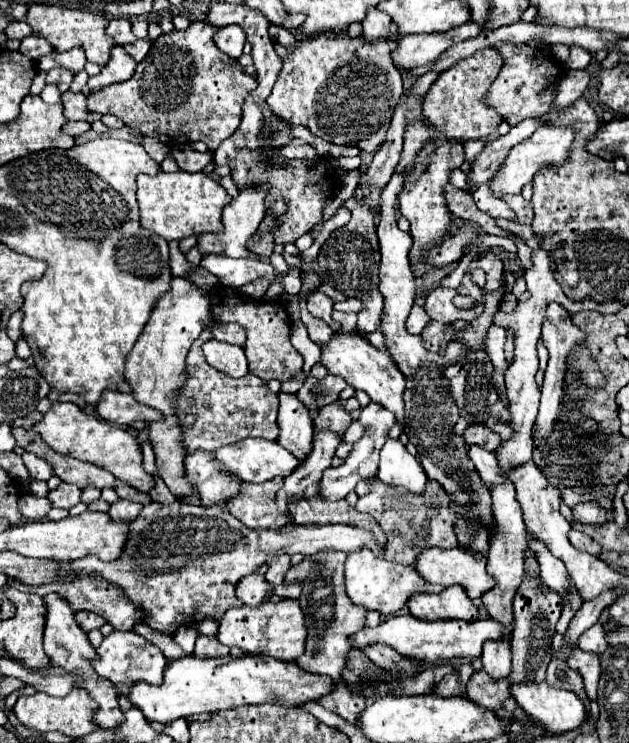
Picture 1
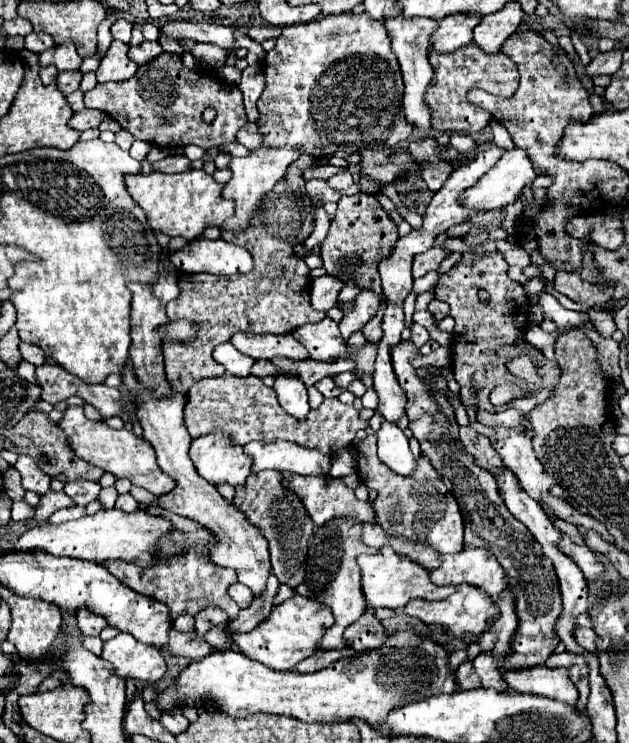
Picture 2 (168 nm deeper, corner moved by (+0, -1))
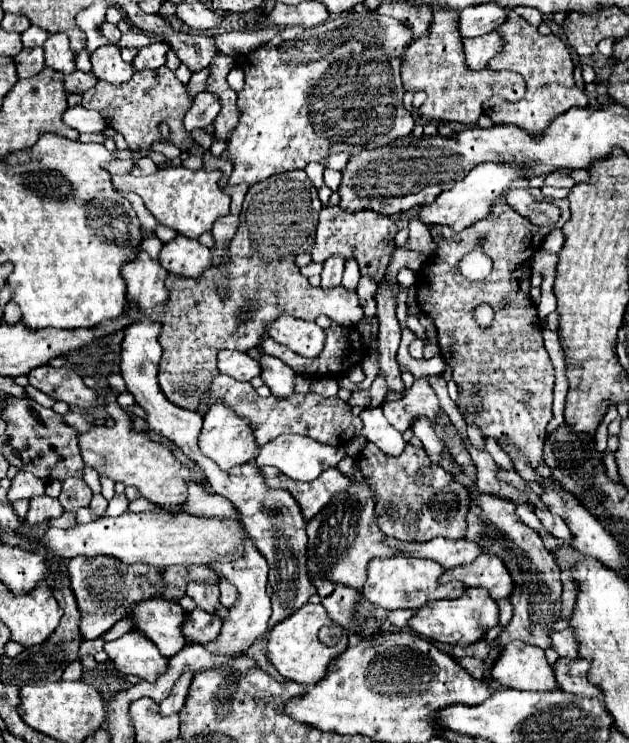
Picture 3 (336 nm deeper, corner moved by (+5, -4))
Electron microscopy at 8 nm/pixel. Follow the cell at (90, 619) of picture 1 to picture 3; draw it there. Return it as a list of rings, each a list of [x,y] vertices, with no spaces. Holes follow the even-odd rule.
[[[75,557],[67,563],[71,589],[81,611],[81,635],[83,639],[97,639],[111,629],[133,603],[155,597],[161,591],[161,569],[149,565],[125,565],[113,557]]]

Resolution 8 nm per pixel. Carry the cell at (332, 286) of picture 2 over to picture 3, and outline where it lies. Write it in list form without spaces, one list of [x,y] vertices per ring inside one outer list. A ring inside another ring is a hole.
[[[333,255],[323,263],[323,273],[321,273],[321,287],[323,289],[333,289],[333,287],[341,285],[343,265],[345,265],[345,261],[339,255]]]

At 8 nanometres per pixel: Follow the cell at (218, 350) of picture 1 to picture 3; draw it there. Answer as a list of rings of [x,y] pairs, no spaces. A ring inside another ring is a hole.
[[[223,349],[219,351],[219,371],[237,381],[251,381],[255,375],[261,373],[261,367],[247,353]]]

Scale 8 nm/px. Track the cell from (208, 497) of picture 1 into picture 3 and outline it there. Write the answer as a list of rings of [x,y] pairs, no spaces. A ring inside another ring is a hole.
[[[219,401],[203,417],[203,429],[199,435],[199,449],[205,457],[213,459],[221,467],[221,471],[229,471],[237,465],[251,461],[253,457],[257,457],[259,445],[253,441],[255,439],[253,439],[253,431],[249,429],[249,423],[245,419],[241,419],[239,415],[233,415],[233,411],[225,409],[225,405]]]

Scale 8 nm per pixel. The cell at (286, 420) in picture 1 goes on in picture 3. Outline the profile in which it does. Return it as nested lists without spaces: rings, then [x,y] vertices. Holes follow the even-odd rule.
[[[261,355],[261,379],[271,389],[271,395],[277,399],[287,399],[295,393],[295,375],[289,365],[285,365],[281,359]]]

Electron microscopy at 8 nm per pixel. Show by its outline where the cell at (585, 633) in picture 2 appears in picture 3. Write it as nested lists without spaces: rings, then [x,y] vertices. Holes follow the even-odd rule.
[[[567,627],[565,631],[555,631],[555,633],[551,633],[551,639],[553,639],[553,649],[561,657],[569,657],[569,659],[579,657],[579,647],[577,647],[577,639],[575,639],[573,629]]]

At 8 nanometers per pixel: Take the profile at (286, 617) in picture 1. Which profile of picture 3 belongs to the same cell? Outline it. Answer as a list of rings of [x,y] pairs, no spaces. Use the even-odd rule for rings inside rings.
[[[305,603],[305,607],[301,607],[299,611],[289,615],[289,619],[283,619],[281,623],[277,623],[269,631],[269,635],[267,635],[267,659],[269,659],[269,663],[283,677],[287,677],[291,681],[297,681],[303,685],[313,685],[313,683],[321,681],[329,661],[347,649],[347,639],[339,639],[339,645],[331,645],[331,647],[327,647],[319,641],[317,633],[325,625],[333,625],[325,607],[321,603],[319,605]]]

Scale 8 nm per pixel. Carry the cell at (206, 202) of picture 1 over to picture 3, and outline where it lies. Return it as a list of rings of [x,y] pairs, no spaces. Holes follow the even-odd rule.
[[[161,167],[157,173],[149,177],[135,177],[131,173],[127,175],[113,175],[113,187],[117,191],[129,191],[137,193],[145,207],[151,211],[151,215],[165,227],[175,229],[179,235],[189,239],[199,239],[201,233],[211,231],[213,223],[219,217],[225,217],[229,213],[229,195],[221,191],[217,185],[221,179],[219,171],[191,171],[187,167]]]

